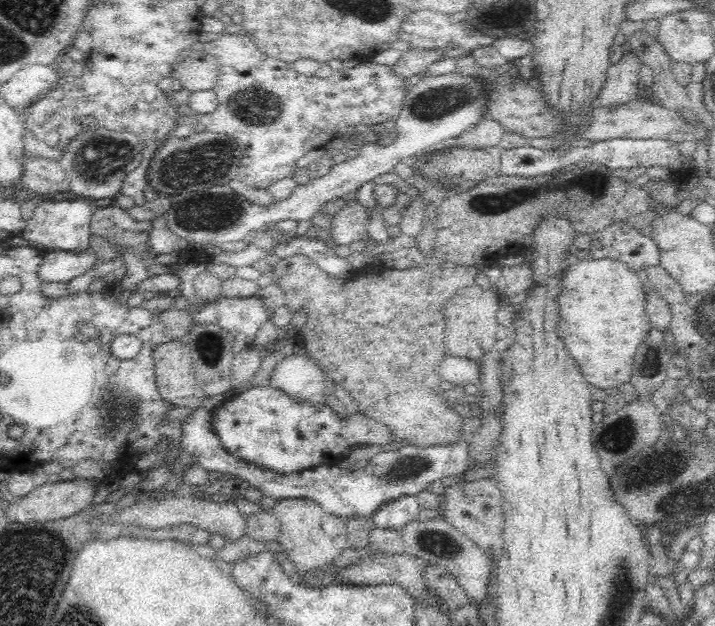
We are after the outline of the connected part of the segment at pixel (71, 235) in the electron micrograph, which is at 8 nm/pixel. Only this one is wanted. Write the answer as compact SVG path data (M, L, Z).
M71 196L45 198L35 206L33 215L27 220L24 230L18 236L32 243L42 244L44 251L60 249L82 252L91 248L89 242L93 212L94 207L92 208L90 199Z

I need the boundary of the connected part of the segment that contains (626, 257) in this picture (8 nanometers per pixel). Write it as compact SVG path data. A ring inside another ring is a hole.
M620 220L612 222L591 235L592 241L589 246L589 258L614 259L628 265L633 271L642 270L648 266L659 264L659 248L651 239L646 230L637 227L632 220Z

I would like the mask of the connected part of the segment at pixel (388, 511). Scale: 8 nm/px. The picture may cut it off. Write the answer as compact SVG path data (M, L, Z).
M404 496L394 502L382 504L382 508L374 514L373 522L376 527L400 532L408 522L418 520L422 509L418 506L417 496Z

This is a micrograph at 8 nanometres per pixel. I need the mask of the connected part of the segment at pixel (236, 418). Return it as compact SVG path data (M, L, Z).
M269 384L250 387L242 393L227 397L224 402L211 409L211 423L226 452L240 460L263 466L280 474L290 474L320 465L337 465L342 460L346 449L362 444L385 446L393 440L390 427L360 412L354 415L349 413L346 418L340 418L326 402L317 406L303 400L294 400Z

